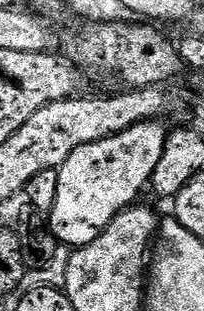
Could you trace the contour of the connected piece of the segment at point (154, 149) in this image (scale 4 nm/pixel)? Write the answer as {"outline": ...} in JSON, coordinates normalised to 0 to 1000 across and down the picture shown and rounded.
{"outline":[[[745,389],[735,395],[676,395],[672,402],[652,402],[632,415],[613,415],[593,428],[574,428],[554,441],[515,441],[495,453],[456,453],[436,466],[397,466],[397,479],[358,479],[358,492],[338,492],[338,505],[328,514],[294,531],[279,547],[289,566],[279,569],[279,640],[260,646],[260,672],[250,675],[250,688],[240,695],[240,727],[260,752],[270,752],[275,768],[289,772],[294,785],[309,785],[353,801],[382,801],[412,794],[417,788],[436,788],[456,775],[475,775],[475,762],[495,762],[495,749],[525,733],[534,723],[534,711],[554,711],[554,698],[574,698],[583,682],[608,678],[613,669],[647,662],[667,650],[662,640],[681,627],[681,611],[716,605],[725,592],[740,585],[740,572],[750,569],[750,550],[760,547],[770,524],[789,511],[794,482],[809,479],[809,460],[824,431],[824,412],[794,408],[794,392]]]}

